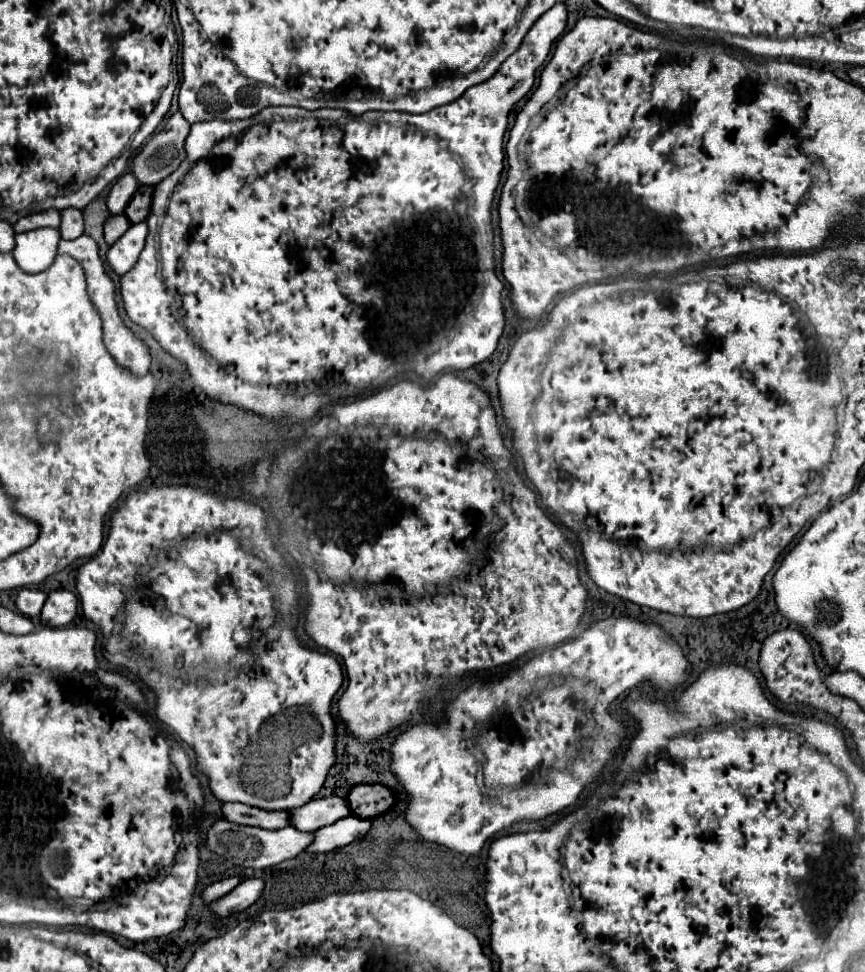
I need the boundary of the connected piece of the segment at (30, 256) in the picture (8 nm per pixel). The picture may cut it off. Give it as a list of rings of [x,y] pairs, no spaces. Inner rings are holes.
[[[39,228],[17,234],[13,256],[25,272],[43,272],[53,264],[59,240],[61,234],[57,228]]]

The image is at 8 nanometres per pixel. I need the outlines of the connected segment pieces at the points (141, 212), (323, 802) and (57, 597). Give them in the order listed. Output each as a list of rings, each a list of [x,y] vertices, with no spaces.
[[[139,186],[137,194],[129,202],[129,208],[125,210],[125,216],[131,222],[143,222],[149,212],[151,212],[151,202],[153,202],[153,186]]]
[[[329,796],[329,798],[313,798],[309,804],[295,808],[293,810],[293,826],[297,830],[305,832],[315,832],[323,826],[335,824],[341,818],[351,816],[349,802],[339,796]]]
[[[55,590],[47,596],[45,608],[41,610],[41,622],[45,626],[67,626],[77,616],[77,596],[69,590]]]

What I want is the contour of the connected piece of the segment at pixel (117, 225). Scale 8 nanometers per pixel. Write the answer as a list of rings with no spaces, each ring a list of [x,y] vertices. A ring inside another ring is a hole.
[[[109,216],[109,220],[105,222],[105,240],[107,244],[117,242],[127,230],[129,230],[131,222],[125,216]]]

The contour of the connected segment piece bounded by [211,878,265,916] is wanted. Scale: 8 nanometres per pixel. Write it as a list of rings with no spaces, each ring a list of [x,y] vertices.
[[[245,878],[235,890],[231,890],[227,896],[211,902],[213,912],[219,916],[229,916],[233,912],[241,912],[247,910],[249,906],[253,906],[261,894],[263,894],[265,882],[261,878]]]

